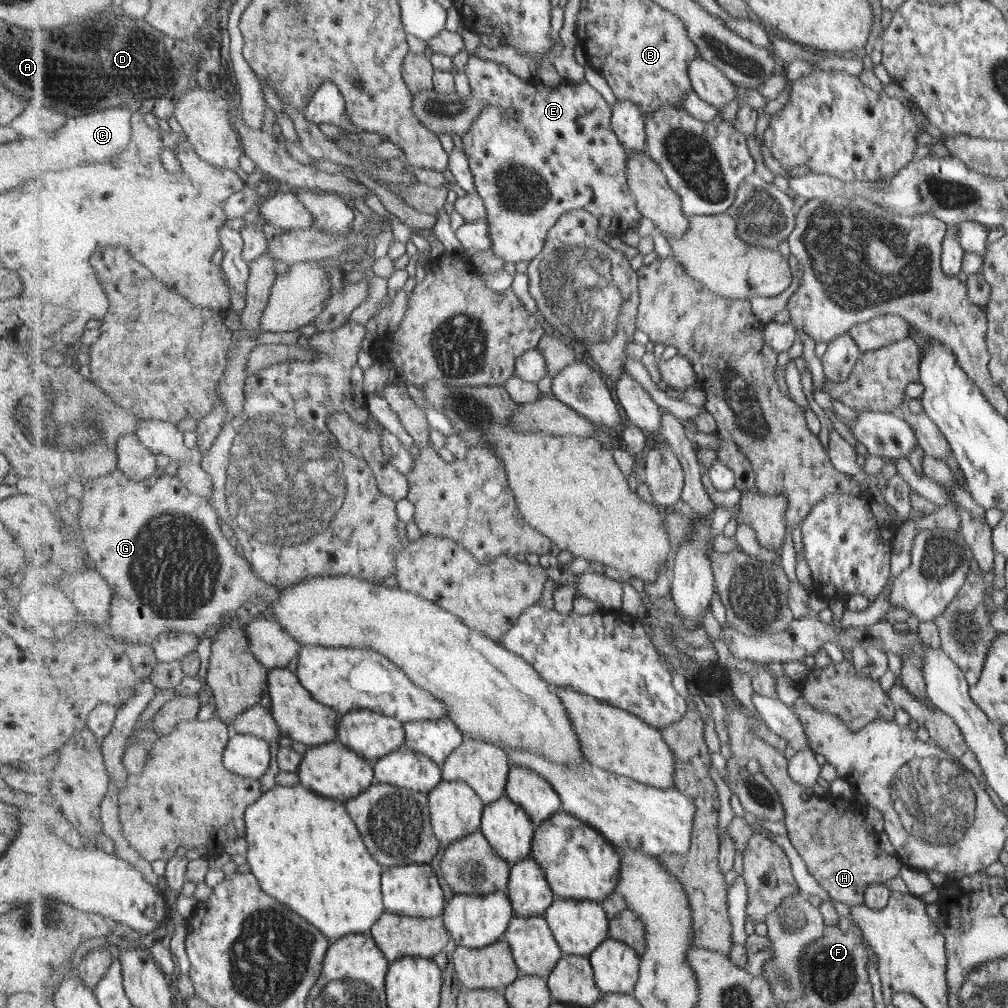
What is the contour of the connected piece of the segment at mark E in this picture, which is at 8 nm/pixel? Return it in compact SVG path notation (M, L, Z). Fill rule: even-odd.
M475 55L469 57L465 71L467 73L470 84L472 85L472 92L477 96L483 97L485 101L485 108L483 112L477 116L474 126L471 126L469 133L463 137L462 148L469 158L470 168L474 174L474 181L476 184L474 193L483 200L485 212L487 212L487 226L491 226L491 244L493 248L491 253L499 256L507 262L517 263L523 260L533 260L535 256L539 256L539 252L543 250L543 246L547 246L546 240L550 230L557 224L561 216L569 211L575 209L585 209L591 214L594 214L601 222L601 228L609 230L609 232L619 232L625 234L630 229L639 226L643 213L639 211L637 206L636 196L631 191L629 186L629 177L627 172L627 160L629 160L628 149L622 144L620 137L617 136L615 130L612 128L613 120L613 106L599 95L599 90L595 90L591 84L584 81L579 83L568 83L563 81L558 87L549 87L544 85L535 86L527 79L523 79L516 74L513 74L505 64L500 64L499 61L478 58ZM509 110L517 110L519 112L519 121L509 123L505 122L505 112Z

